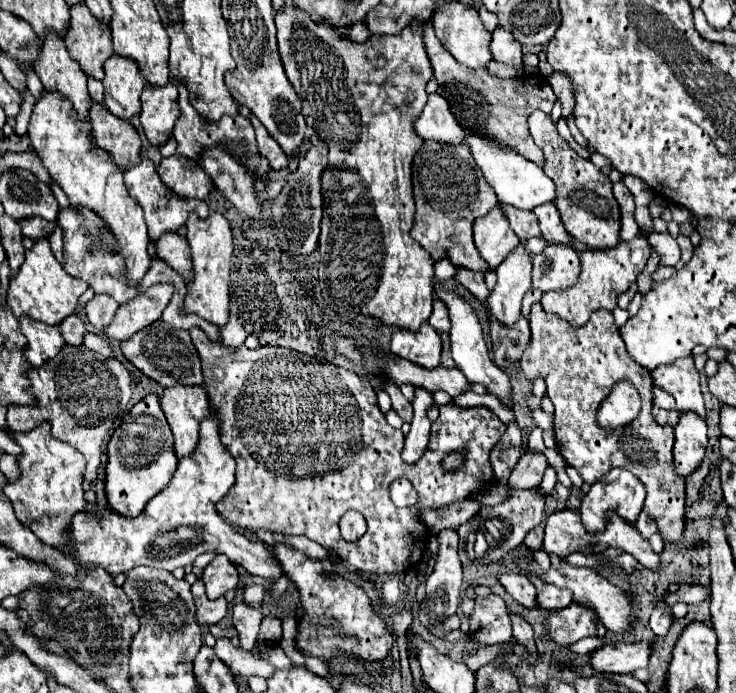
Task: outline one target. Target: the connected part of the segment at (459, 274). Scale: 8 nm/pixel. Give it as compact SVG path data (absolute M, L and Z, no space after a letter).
M456 268L456 276L454 280L458 280L468 292L472 292L478 300L486 300L488 298L488 288L484 284L484 274L482 272L472 272L468 268Z

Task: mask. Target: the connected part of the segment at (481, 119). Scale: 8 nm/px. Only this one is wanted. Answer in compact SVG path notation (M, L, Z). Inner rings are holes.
M432 20L428 24L410 24L410 28L422 30L424 46L426 46L432 70L434 70L434 78L438 80L438 94L448 98L458 122L468 128L496 136L502 144L508 144L510 148L520 152L524 158L542 166L544 154L530 138L526 120L534 110L546 110L550 114L550 110L556 102L556 96L554 96L548 80L544 80L538 74L522 74L516 78L494 78L486 72L486 68L484 68L484 72L482 72L482 68L476 68L476 70L466 68L466 66L458 64L452 58L452 54L444 48L444 44L436 38Z

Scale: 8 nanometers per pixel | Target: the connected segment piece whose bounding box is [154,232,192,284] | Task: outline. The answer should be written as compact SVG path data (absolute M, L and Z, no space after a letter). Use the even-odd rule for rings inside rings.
M166 232L160 240L154 240L154 248L160 260L164 260L170 268L180 272L184 282L188 284L188 276L192 276L192 260L188 256L188 240L178 232Z

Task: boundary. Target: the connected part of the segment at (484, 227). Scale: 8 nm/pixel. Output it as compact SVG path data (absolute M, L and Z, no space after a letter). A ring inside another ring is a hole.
M494 206L486 216L476 218L474 242L486 264L496 268L520 244L520 238L510 230L502 208Z

